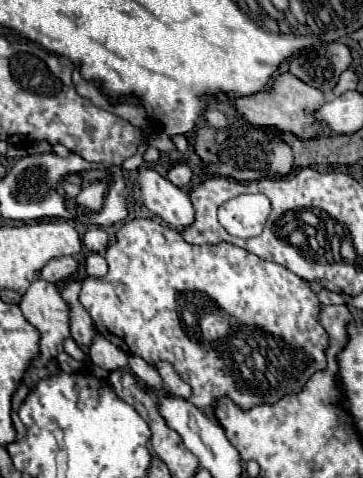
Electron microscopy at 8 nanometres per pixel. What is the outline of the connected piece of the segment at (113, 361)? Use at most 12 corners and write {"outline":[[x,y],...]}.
{"outline":[[96,332],[88,354],[92,364],[112,372],[128,354]]}

